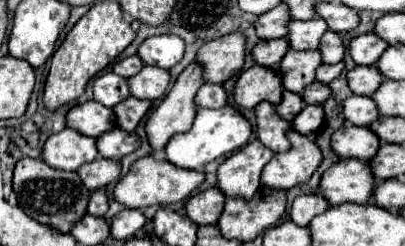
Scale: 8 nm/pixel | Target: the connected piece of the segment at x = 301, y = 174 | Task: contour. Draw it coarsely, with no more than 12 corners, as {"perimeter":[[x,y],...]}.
{"perimeter":[[291,130],[291,150],[273,154],[261,184],[303,184],[323,160],[307,136]]}

